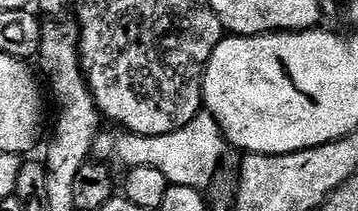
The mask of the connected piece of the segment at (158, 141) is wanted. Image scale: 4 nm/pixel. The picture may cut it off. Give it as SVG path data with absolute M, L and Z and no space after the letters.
M203 109L199 111L184 129L176 129L176 133L168 133L160 137L148 137L147 135L131 135L129 133L117 133L118 135L106 135L100 133L94 139L93 154L99 160L110 161L113 155L123 163L123 168L139 167L140 165L152 165L152 169L160 169L168 181L176 185L192 185L199 189L207 189L214 183L218 170L222 167L222 158L228 152L228 144L225 135L218 127L218 122L210 116L210 112Z

